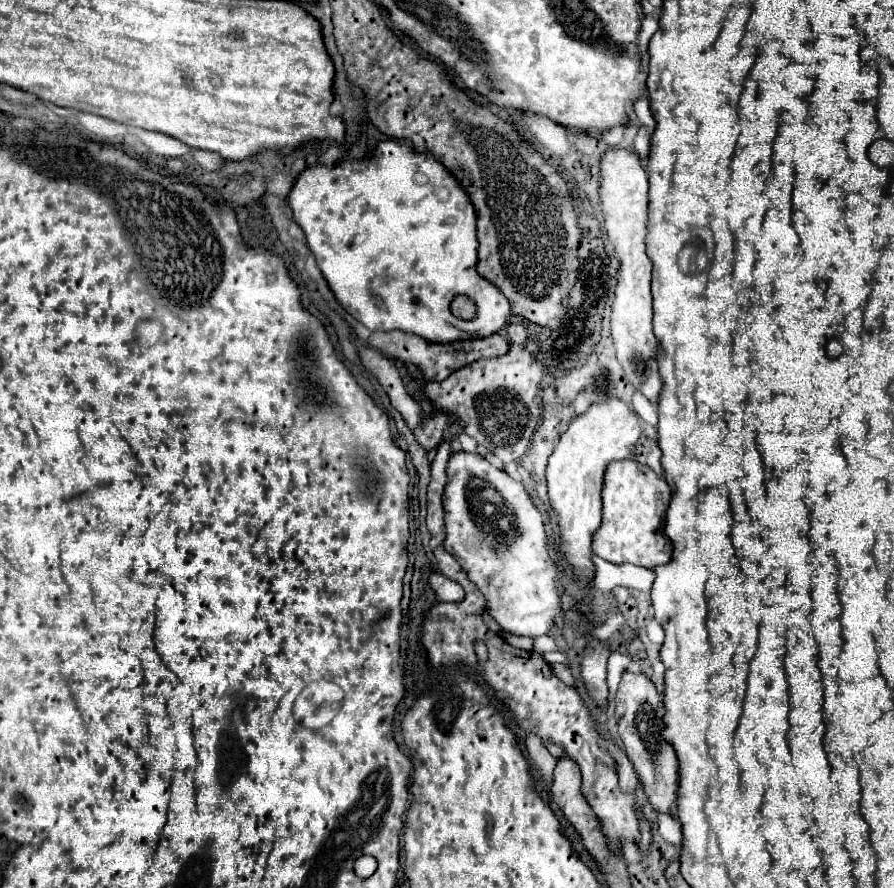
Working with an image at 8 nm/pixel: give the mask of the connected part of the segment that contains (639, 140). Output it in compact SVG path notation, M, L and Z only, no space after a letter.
M641 126L637 136L635 136L635 150L637 150L637 154L641 156L643 162L647 162L647 154L649 154L649 138L651 136L647 136L647 128Z

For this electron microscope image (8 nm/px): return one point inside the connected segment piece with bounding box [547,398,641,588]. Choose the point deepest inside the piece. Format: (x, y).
(608, 431)

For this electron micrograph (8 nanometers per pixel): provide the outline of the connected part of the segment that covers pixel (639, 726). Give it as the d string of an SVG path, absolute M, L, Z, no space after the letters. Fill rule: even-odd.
M625 670L613 702L615 702L615 716L619 720L619 736L623 738L625 752L637 770L643 792L647 794L651 806L657 812L673 814L677 798L677 758L673 746L669 746L661 738L665 710L661 706L659 692L643 672Z

